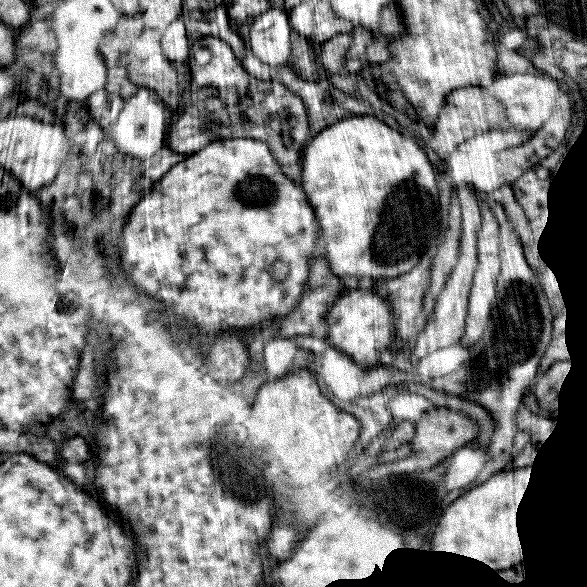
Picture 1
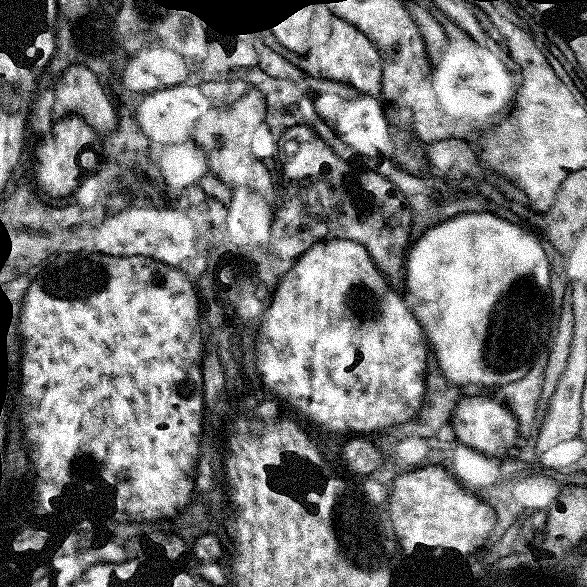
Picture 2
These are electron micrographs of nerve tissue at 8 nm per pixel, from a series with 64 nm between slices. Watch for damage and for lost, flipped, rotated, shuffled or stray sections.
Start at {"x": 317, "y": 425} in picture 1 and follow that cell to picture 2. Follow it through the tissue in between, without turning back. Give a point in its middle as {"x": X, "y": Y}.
{"x": 434, "y": 514}

